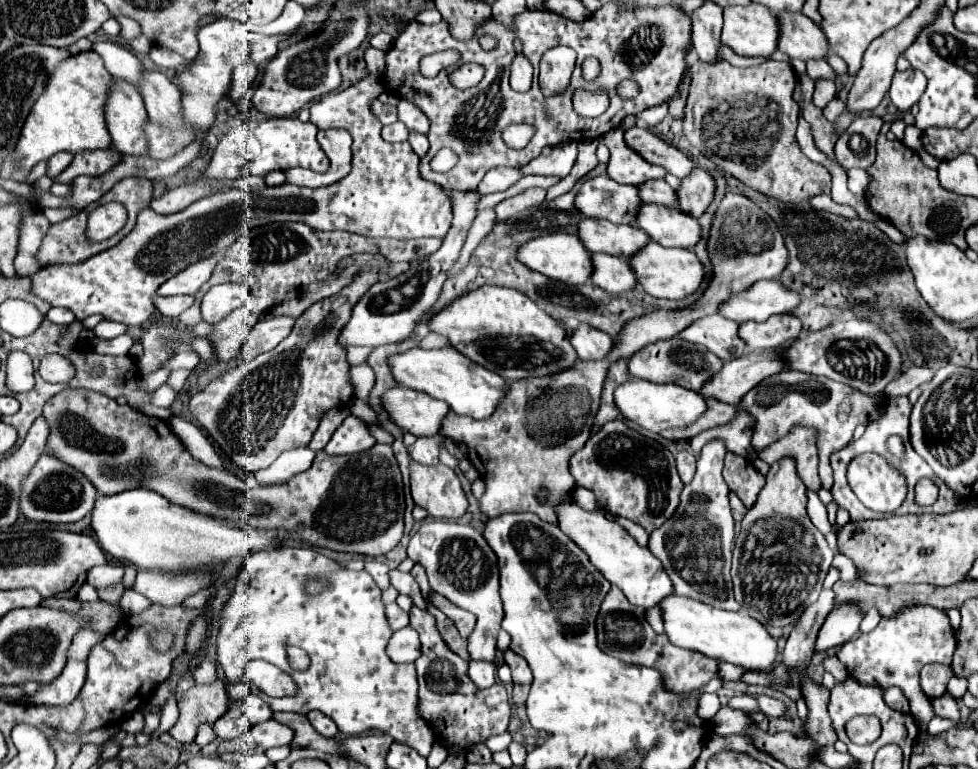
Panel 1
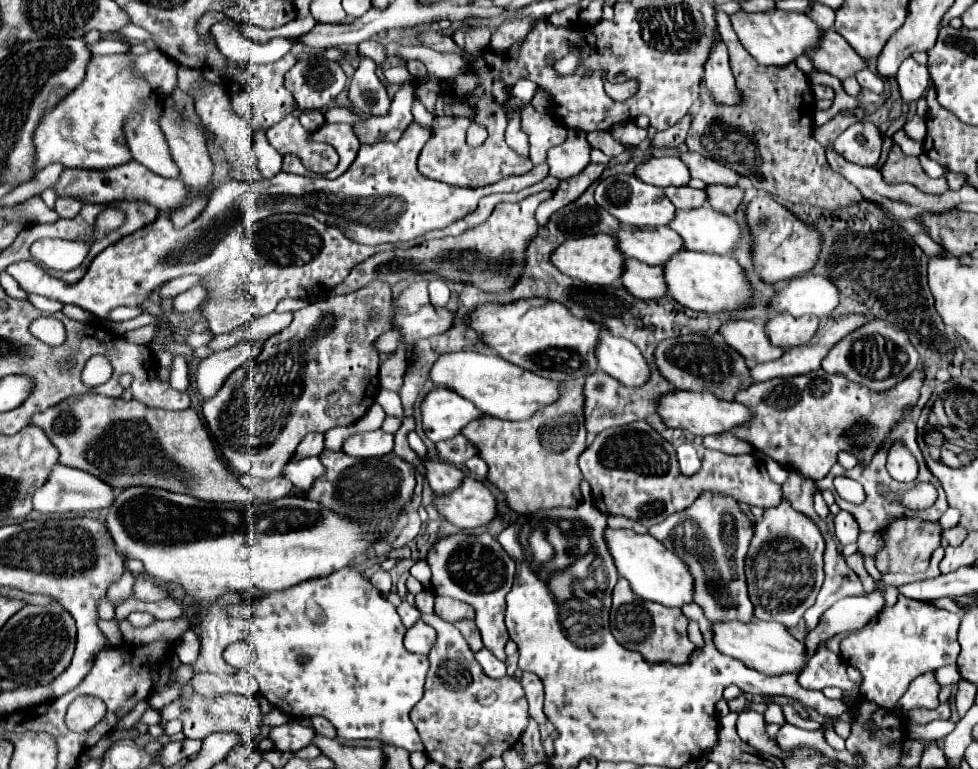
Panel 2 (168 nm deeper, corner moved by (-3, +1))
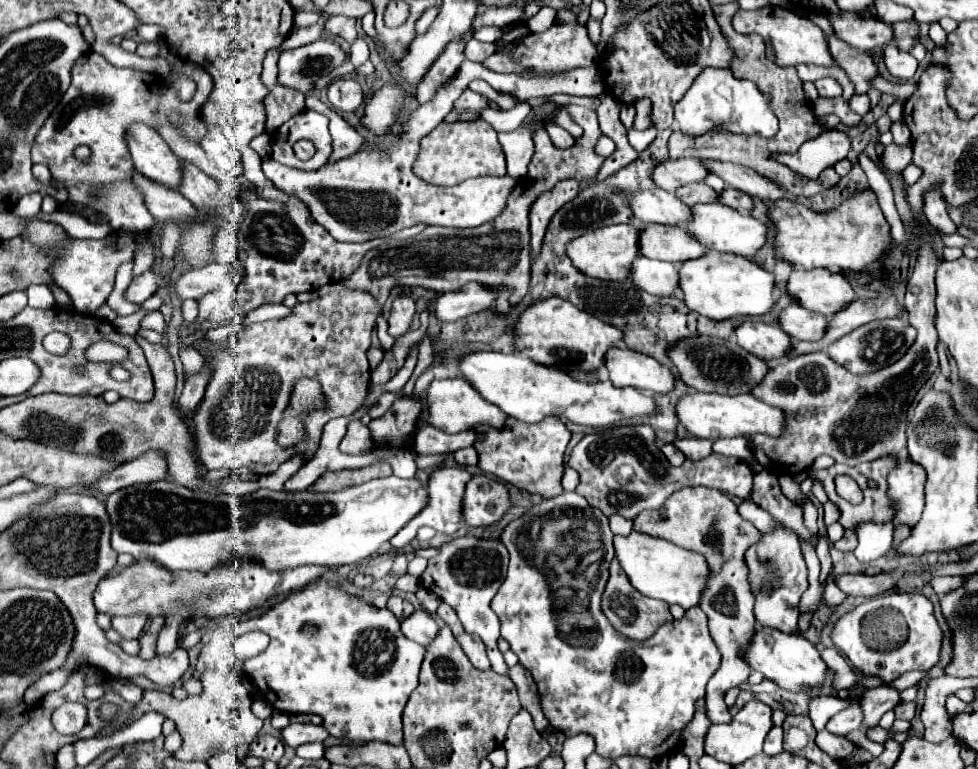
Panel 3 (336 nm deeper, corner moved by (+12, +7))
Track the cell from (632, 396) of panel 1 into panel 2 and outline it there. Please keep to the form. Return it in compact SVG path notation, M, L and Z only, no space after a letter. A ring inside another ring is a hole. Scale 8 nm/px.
M670 390L666 394L660 394L656 398L656 414L662 418L664 426L688 430L694 436L730 432L734 426L744 424L746 420L750 420L748 408L744 408L738 402L720 400L720 398L712 396L710 392L688 392L688 390Z

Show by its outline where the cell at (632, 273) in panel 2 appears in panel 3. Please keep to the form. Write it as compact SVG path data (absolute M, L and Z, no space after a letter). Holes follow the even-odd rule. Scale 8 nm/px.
M641 256L637 262L633 262L631 280L649 294L671 296L679 288L679 264Z

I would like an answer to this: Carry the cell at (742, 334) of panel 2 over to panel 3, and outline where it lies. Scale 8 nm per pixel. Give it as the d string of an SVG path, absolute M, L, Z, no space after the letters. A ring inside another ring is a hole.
M745 322L735 330L735 336L745 350L749 350L751 354L757 354L759 358L765 358L765 360L783 358L789 354L791 346L793 346L791 336L775 324Z

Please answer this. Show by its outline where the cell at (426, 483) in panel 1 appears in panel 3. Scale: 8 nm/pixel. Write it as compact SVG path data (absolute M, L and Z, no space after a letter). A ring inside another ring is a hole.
M475 474L465 492L465 522L469 526L491 526L511 508L511 498L501 480Z

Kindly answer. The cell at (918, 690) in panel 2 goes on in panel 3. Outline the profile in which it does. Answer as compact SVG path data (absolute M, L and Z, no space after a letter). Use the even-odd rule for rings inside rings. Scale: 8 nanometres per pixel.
M881 686L881 688L871 688L871 690L865 690L859 698L859 706L861 706L861 712L863 712L863 722L861 726L867 730L867 728L875 728L881 720L881 716L887 712L887 710L893 710L901 698L899 698L899 690L895 688L889 688L889 686Z

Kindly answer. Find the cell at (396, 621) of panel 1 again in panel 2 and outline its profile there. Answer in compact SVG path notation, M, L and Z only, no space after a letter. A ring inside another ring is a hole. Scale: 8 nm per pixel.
M402 602L402 604L398 606L398 614L400 614L400 620L402 620L402 624L404 624L406 628L410 628L414 622L420 620L420 612L418 612L412 604L408 604L408 602Z

